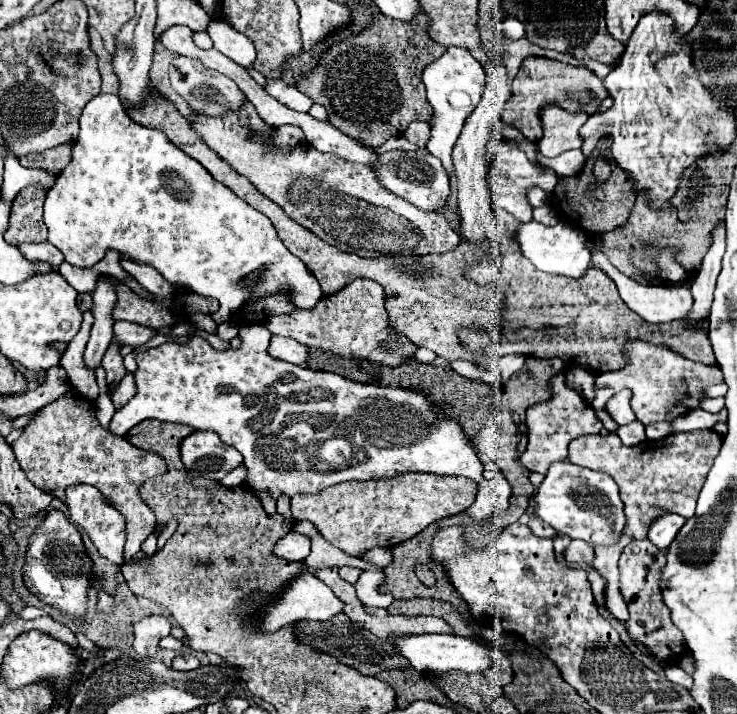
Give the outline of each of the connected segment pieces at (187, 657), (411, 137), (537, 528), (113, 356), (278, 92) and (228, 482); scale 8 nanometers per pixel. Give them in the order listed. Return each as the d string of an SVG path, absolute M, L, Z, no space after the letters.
M181 652L179 656L175 656L175 660L173 660L171 666L173 666L175 670L195 670L195 668L201 666L201 662L199 662L193 654L189 654L189 652Z
M411 122L407 126L407 130L403 132L403 136L409 142L417 144L419 148L425 148L427 146L427 140L429 140L429 124L427 122Z
M529 514L529 524L527 526L539 538L553 538L555 536L555 530L549 528L549 524L545 524L543 520L537 520L537 516L533 516L533 514Z
M113 340L113 344L109 344L109 352L105 352L101 364L103 364L105 372L107 372L107 382L109 384L117 384L127 374L125 366L123 366L121 346L117 344L117 340Z
M267 78L265 90L267 90L267 94L271 94L275 100L279 100L281 104L285 104L291 110L309 112L309 108L313 106L313 100L309 100L309 96L305 96L297 88L289 86L283 78L275 78L275 80Z
M239 466L239 468L235 468L233 472L229 472L229 474L221 480L221 486L223 486L223 488L235 488L235 486L241 486L241 484L243 484L243 478L245 478L245 468Z

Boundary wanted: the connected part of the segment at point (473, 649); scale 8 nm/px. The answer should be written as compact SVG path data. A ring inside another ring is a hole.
M425 634L425 636L393 636L389 638L389 642L393 644L393 648L409 660L409 664L413 664L413 668L421 670L421 672L445 672L445 670L463 670L463 672L481 672L485 668L491 666L491 650L485 646L485 642L477 642L475 638L463 638L463 636L455 636L455 634Z

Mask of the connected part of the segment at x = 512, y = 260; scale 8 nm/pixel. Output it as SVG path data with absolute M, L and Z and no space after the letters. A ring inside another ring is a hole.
M493 212L493 216L493 224L497 224L501 232L499 246L503 254L503 268L499 288L507 296L507 310L503 312L503 318L521 330L521 344L513 344L513 352L541 360L561 358L573 364L591 366L599 372L613 372L625 364L623 346L629 340L645 340L651 344L665 344L673 348L673 352L679 352L695 362L715 362L707 332L679 328L679 320L669 324L645 322L621 300L615 282L601 270L591 266L579 280L539 272L529 260L525 260L525 256L521 256L521 248L515 248L515 242L511 240L519 222L507 212Z

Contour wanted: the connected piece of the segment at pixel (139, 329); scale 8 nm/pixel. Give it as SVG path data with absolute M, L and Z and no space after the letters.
M115 322L113 326L113 332L117 336L117 340L123 344L123 346L133 346L135 350L141 348L145 342L149 342L155 334L153 328L147 328L147 326L141 326L141 324L135 324L135 322Z

